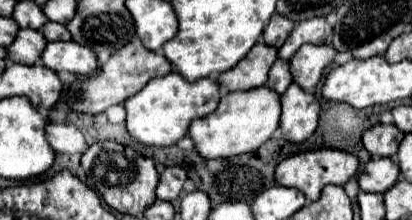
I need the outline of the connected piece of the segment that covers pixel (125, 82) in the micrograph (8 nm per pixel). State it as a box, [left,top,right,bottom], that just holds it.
[74,37,172,115]

